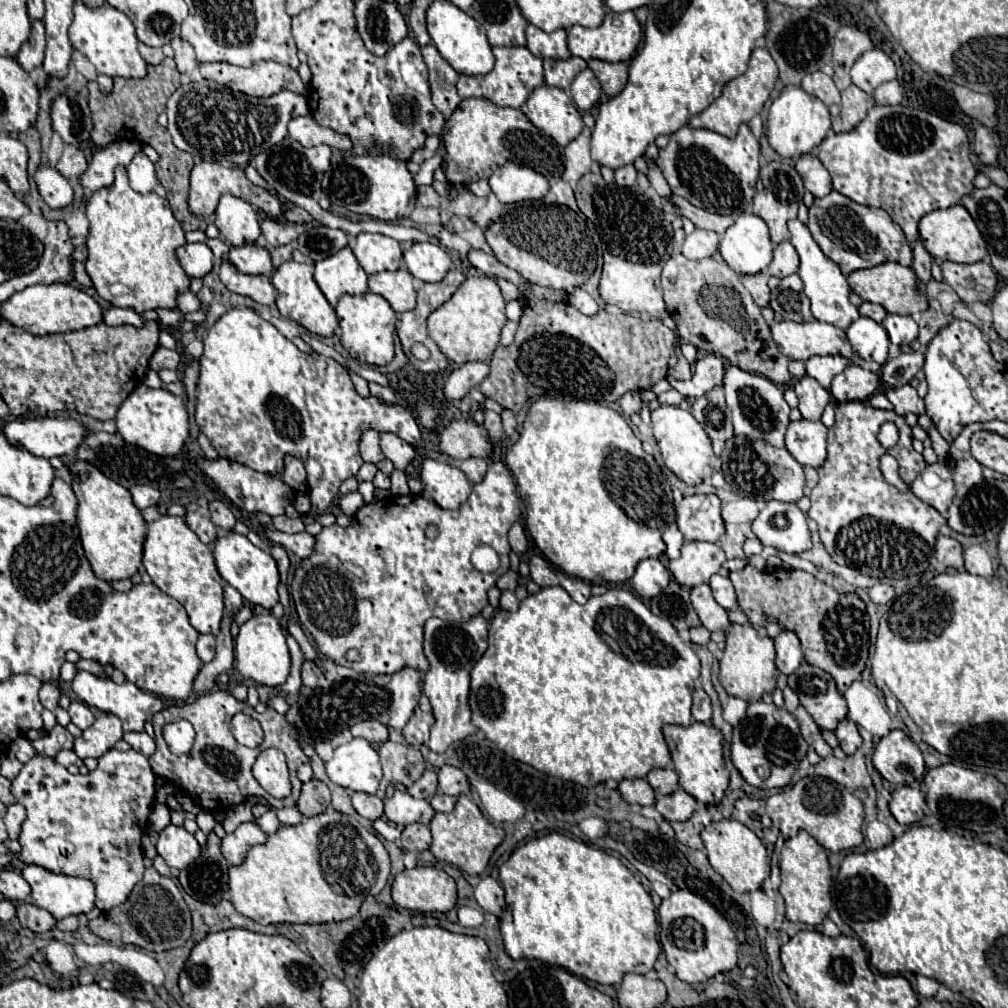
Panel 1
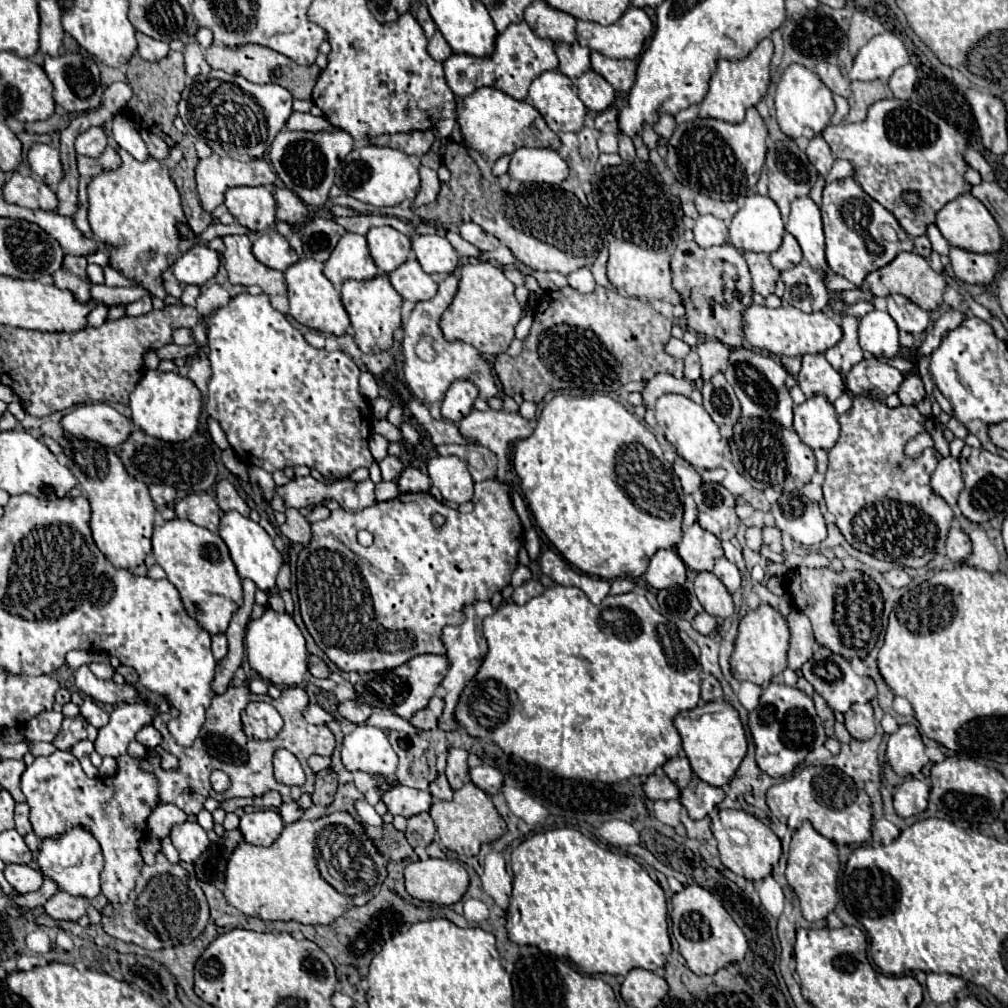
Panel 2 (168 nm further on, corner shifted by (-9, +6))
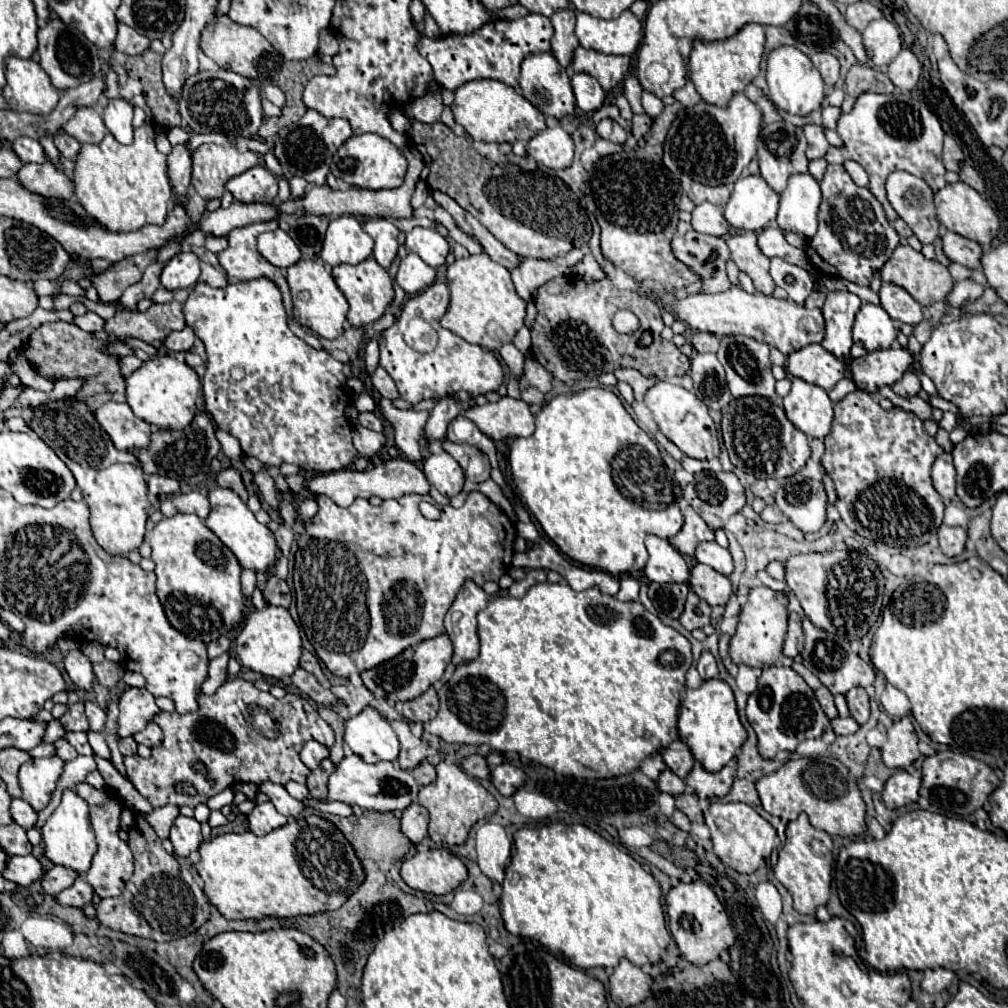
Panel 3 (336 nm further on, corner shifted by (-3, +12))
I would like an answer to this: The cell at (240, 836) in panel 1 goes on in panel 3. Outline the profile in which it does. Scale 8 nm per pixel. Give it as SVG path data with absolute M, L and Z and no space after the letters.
M272 803L256 805L254 811L248 815L248 831L252 831L254 835L266 835L284 823L286 817L280 815L276 807L272 807Z

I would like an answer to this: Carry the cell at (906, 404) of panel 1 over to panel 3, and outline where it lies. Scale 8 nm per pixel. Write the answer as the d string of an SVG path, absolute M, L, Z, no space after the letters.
M906 371L906 373L904 373L904 377L892 385L892 391L894 391L896 395L900 395L900 397L916 395L916 393L920 391L920 379L916 377L916 373Z

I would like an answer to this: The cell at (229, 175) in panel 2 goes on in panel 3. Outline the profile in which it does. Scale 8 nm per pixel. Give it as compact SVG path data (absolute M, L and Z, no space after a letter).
M200 145L192 155L192 187L206 201L220 199L228 179L260 165L256 153L236 151L234 147Z

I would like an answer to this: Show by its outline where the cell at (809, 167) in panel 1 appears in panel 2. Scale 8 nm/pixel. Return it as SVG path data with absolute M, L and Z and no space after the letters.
M820 135L810 139L810 143L806 147L806 155L808 155L810 163L818 169L820 175L828 175L828 171L830 171L830 167L834 163L834 155L830 151L830 145Z

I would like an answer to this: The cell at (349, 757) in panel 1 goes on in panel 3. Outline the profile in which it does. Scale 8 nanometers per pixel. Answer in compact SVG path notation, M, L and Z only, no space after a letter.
M372 707L364 709L360 715L346 721L344 743L366 763L394 763L398 759L398 739L390 723Z

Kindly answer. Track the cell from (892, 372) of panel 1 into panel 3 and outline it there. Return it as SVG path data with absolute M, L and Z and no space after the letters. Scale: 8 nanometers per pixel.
M966 279L966 281L960 281L960 283L954 285L954 289L950 291L950 295L946 297L946 303L950 307L964 307L964 305L972 303L974 299L978 299L982 295L982 291L984 291L982 285Z

